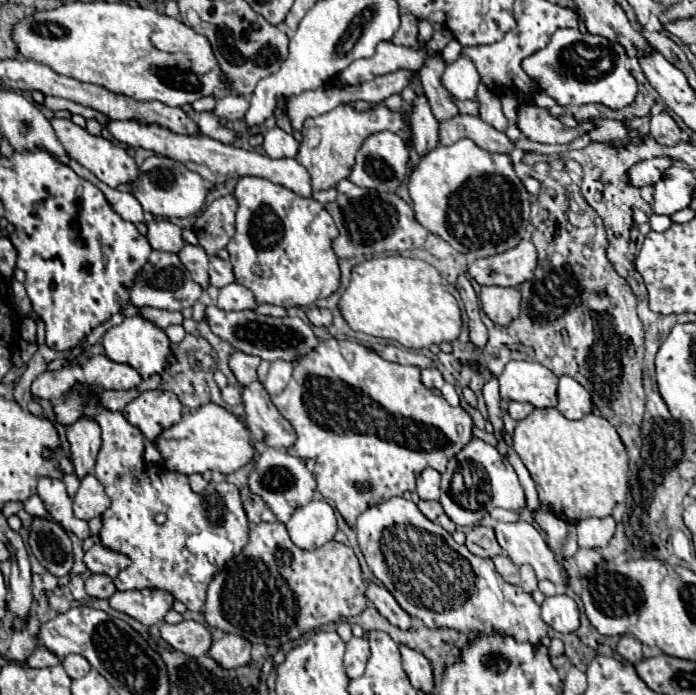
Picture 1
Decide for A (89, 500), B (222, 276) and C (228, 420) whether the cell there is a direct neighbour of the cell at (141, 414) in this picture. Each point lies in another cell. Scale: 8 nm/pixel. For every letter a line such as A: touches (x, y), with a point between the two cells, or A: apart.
A: apart
B: apart
C: touches (161, 433)

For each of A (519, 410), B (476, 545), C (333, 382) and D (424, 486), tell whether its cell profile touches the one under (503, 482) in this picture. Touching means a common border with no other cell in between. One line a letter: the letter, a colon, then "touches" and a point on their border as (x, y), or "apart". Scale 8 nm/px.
A: apart
B: touches (472, 525)
C: touches (455, 455)
D: touches (439, 487)

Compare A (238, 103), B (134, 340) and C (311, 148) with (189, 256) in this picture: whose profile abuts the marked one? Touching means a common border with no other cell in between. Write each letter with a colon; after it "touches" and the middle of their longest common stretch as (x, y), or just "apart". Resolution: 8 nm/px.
A: apart
B: apart
C: apart

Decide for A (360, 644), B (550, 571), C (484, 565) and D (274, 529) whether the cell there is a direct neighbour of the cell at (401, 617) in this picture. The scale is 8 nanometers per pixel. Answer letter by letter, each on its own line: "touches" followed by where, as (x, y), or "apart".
A: apart
B: apart
C: touches (397, 602)
D: touches (365, 592)

